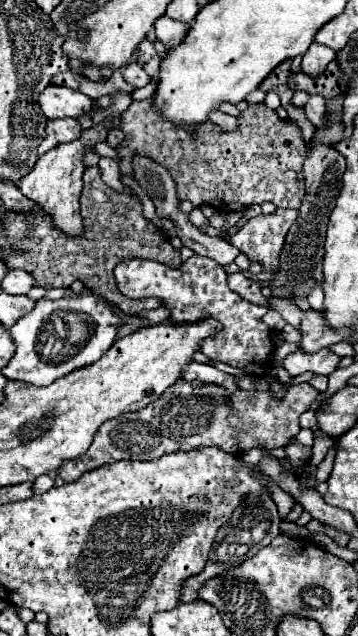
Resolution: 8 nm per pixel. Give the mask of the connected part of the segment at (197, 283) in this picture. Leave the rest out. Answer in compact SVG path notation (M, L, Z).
M192 255L188 261L182 263L180 269L170 269L162 263L148 261L148 259L124 259L116 265L116 285L118 289L130 299L142 297L158 297L162 305L172 309L170 319L176 323L190 323L212 317L222 323L224 331L216 333L202 341L200 351L206 353L212 361L222 361L232 367L242 367L254 377L264 377L268 373L260 373L260 365L270 359L274 331L262 323L262 315L268 311L266 307L254 305L242 299L226 285L226 271L222 265L208 257Z

